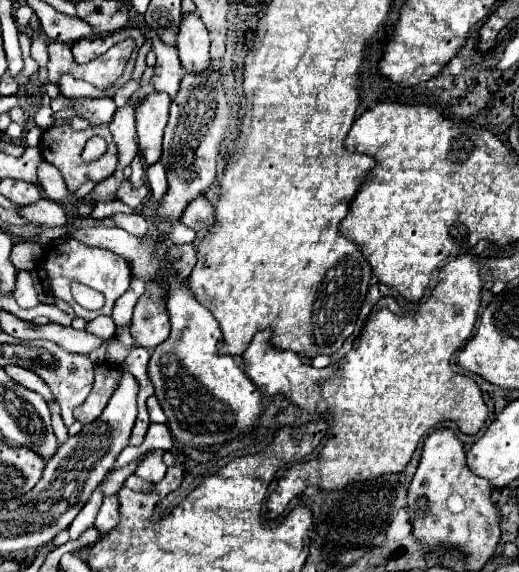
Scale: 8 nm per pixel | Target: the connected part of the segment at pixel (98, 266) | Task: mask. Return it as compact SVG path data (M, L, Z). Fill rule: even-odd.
M68 239L64 243L56 243L54 247L48 247L46 255L44 255L44 261L42 261L42 269L48 273L54 297L66 301L74 309L76 317L82 317L84 321L92 321L98 315L110 315L116 299L120 295L124 295L128 285L130 285L130 267L128 267L124 257L116 255L114 251L102 249L102 247L86 247L84 243L80 243L76 239ZM70 281L80 281L80 283L100 291L106 297L106 305L98 311L88 311L88 309L80 307L70 295Z

